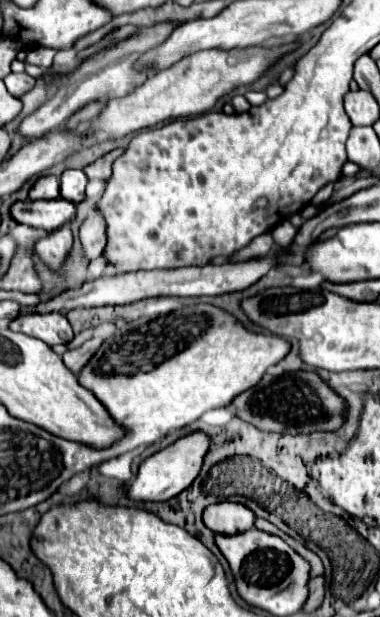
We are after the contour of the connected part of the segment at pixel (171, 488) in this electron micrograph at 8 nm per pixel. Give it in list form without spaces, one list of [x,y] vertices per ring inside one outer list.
[[[192,431],[180,437],[176,443],[154,453],[140,465],[136,481],[128,487],[128,497],[138,501],[166,501],[176,497],[184,489],[188,489],[190,483],[198,477],[208,449],[210,449],[210,435],[204,431]]]

